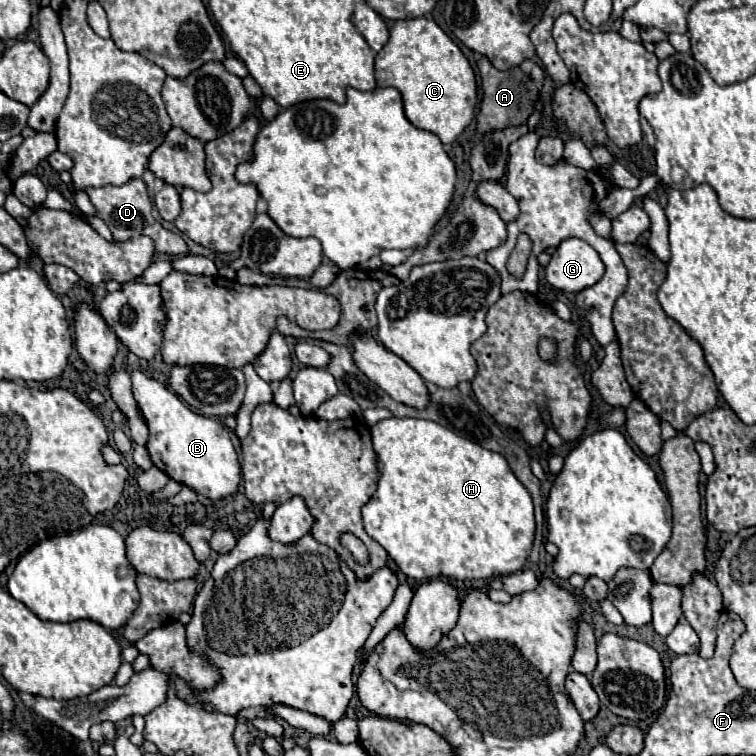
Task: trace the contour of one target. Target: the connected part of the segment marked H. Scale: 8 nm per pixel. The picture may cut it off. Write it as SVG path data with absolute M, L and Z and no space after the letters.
M420 418L380 420L370 432L378 454L380 482L376 494L362 508L364 526L368 536L388 552L408 578L488 580L522 570L534 544L534 506L528 490L518 482L504 456Z

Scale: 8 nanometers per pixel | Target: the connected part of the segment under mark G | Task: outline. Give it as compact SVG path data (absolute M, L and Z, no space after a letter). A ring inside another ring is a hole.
M568 238L552 254L546 266L546 280L556 290L580 292L594 286L604 270L604 262L590 244L580 238Z

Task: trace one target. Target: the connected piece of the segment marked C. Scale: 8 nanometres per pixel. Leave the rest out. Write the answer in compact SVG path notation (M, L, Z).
M396 20L374 66L376 84L396 88L404 98L406 118L416 128L436 134L442 144L452 144L472 122L478 102L474 70L456 42L434 20Z

